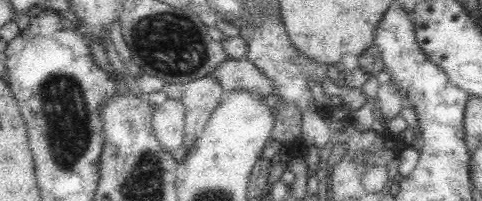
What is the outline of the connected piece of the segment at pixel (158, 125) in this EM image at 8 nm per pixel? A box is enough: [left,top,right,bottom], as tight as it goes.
[152,99,186,153]

